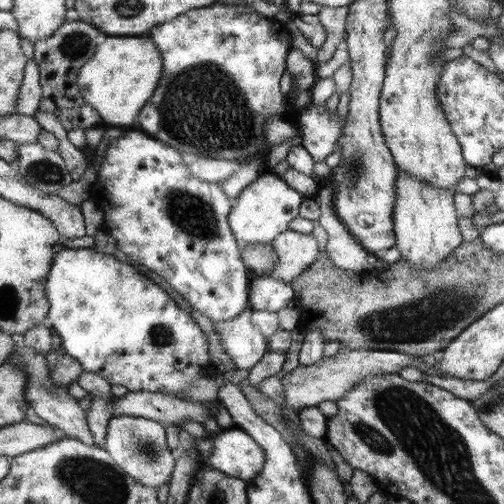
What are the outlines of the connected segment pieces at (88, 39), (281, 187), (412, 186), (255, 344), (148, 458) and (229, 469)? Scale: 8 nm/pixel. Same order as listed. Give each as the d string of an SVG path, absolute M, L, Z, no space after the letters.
M86 21L65 22L50 38L34 44L34 58L40 69L40 84L43 90L39 108L54 113L66 130L88 128L102 124L101 116L82 98L77 83L78 71L94 56L98 44L108 38L101 30Z
M265 171L256 182L235 199L233 211L229 212L230 228L238 239L238 246L271 244L278 235L289 230L291 223L300 214L305 196L286 185L285 180L273 172Z
M397 169L397 200L393 208L393 231L401 258L417 269L437 267L456 247L463 243L454 208L455 190L434 188L422 179Z
M246 307L238 316L227 321L214 322L214 332L218 333L224 352L227 352L240 370L250 370L261 362L261 358L269 351L269 339L251 320L253 309Z
M116 415L108 424L103 448L122 470L146 486L159 488L173 474L174 456L168 450L164 426L157 421L145 417Z
M224 429L210 439L213 452L201 463L247 482L261 474L266 464L265 452L244 429Z

